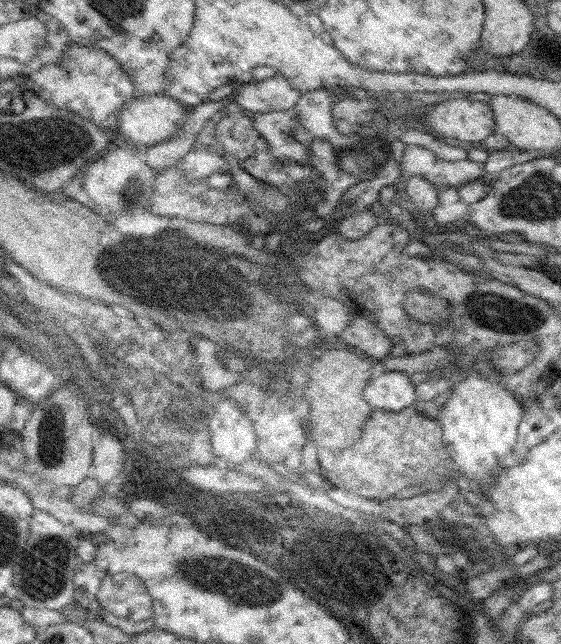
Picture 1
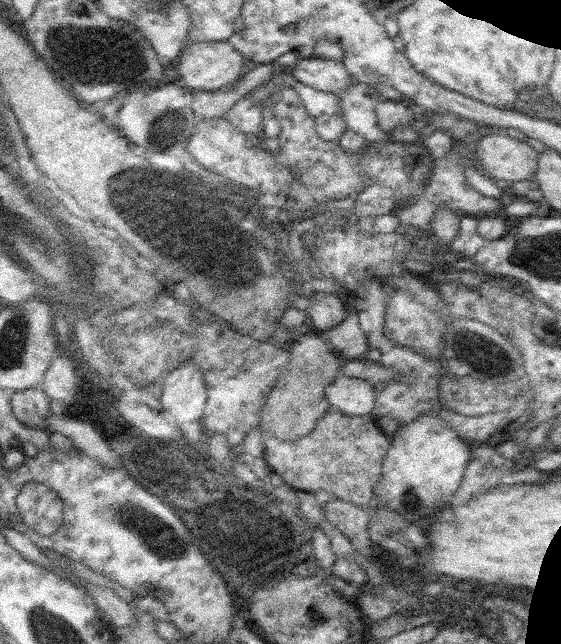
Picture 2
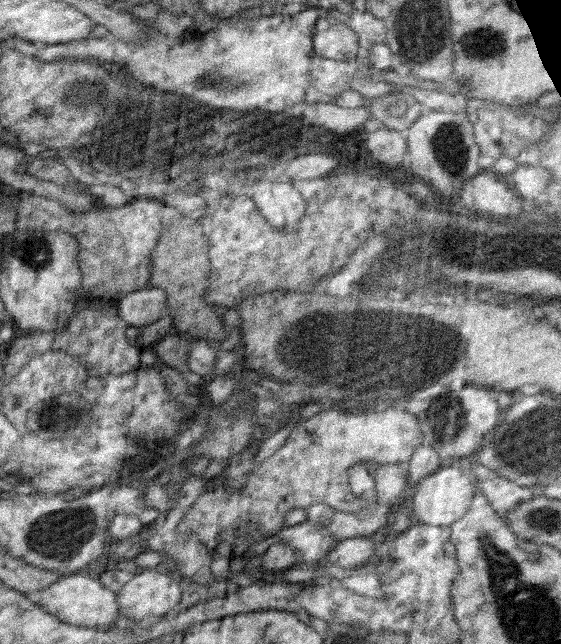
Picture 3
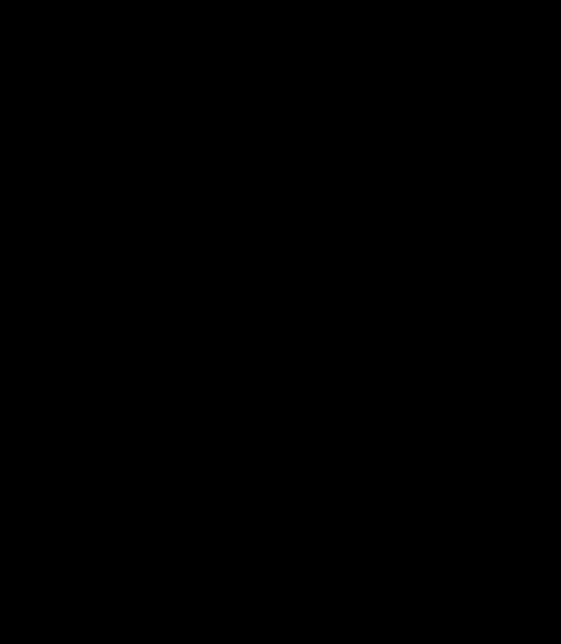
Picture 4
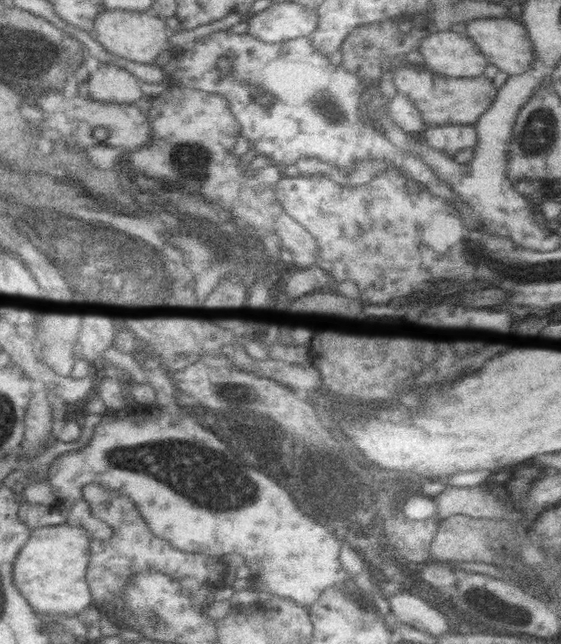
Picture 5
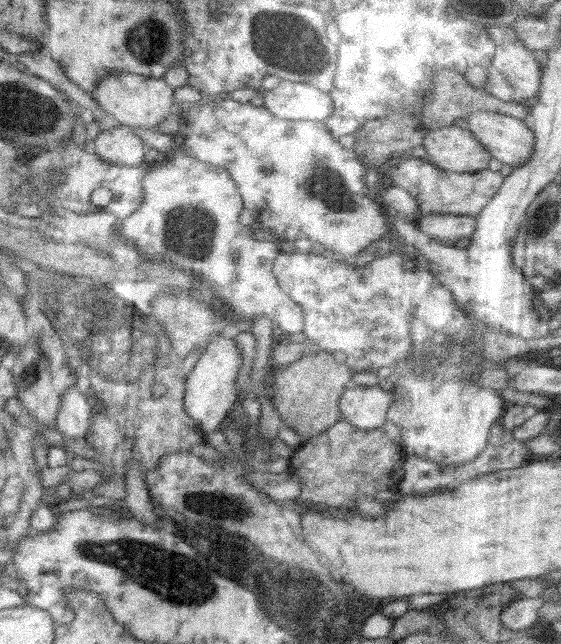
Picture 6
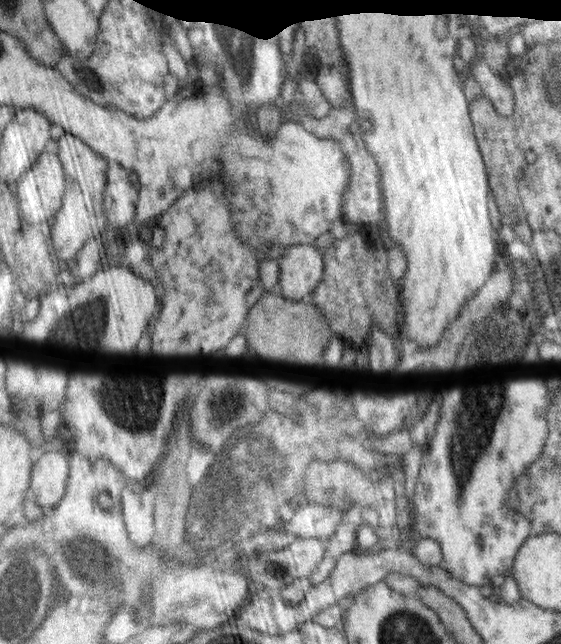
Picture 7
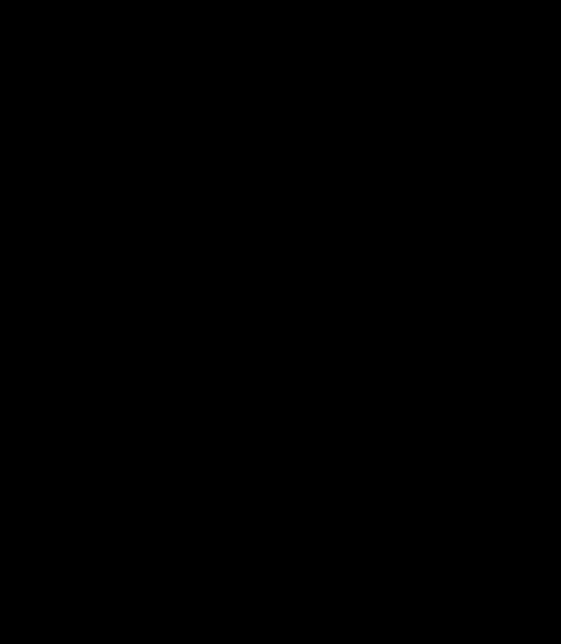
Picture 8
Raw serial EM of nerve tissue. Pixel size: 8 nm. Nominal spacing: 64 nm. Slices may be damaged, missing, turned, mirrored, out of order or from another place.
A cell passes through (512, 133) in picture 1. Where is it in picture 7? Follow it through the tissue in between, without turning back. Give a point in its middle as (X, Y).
(23, 141)

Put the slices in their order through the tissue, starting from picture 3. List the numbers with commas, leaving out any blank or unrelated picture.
3, 2, 1, 5, 6, 7

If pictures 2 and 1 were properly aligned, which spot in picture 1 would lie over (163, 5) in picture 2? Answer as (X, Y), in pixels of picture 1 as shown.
(92, 77)

